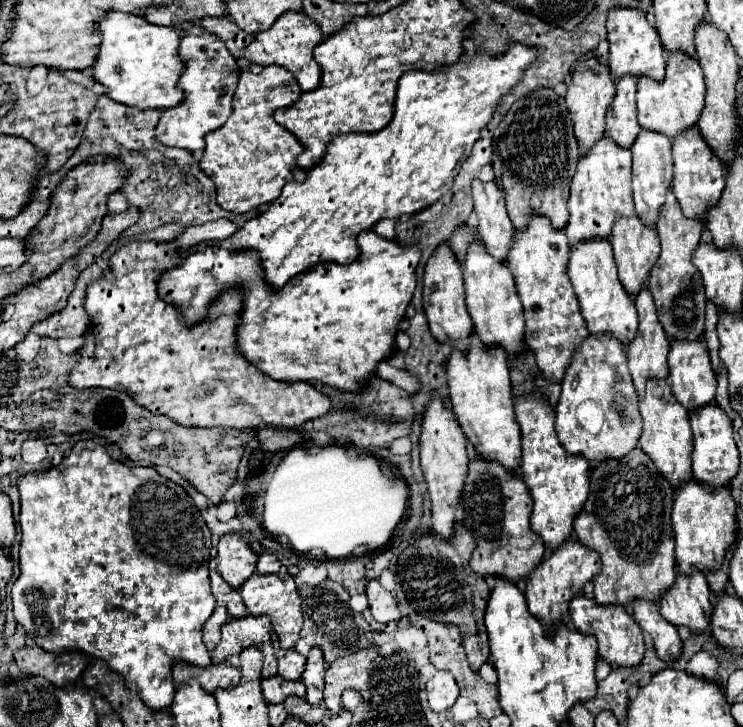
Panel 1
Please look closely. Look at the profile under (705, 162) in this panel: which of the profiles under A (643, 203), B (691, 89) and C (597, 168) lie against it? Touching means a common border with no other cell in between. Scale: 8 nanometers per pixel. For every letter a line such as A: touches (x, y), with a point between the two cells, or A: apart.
A: touches (672, 163)
B: touches (683, 131)
C: apart

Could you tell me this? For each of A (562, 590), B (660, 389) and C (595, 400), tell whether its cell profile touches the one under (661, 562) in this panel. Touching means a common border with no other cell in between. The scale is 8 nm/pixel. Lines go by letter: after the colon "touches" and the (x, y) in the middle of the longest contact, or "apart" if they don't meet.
A: touches (592, 549)
B: touches (655, 466)
C: touches (614, 458)

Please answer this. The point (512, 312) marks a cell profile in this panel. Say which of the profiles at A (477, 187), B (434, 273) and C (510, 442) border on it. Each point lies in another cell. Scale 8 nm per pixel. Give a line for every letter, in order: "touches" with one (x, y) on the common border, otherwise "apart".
A: touches (489, 253)
B: touches (465, 298)
C: touches (490, 345)

